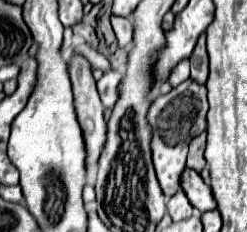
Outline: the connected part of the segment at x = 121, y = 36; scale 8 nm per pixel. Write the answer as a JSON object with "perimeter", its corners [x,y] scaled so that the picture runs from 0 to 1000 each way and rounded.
{"perimeter":[[[453,73],[453,116],[462,116],[462,142],[478,159],[478,194],[510,203],[526,185],[526,142],[534,142],[526,82],[510,82],[510,73]]]}

